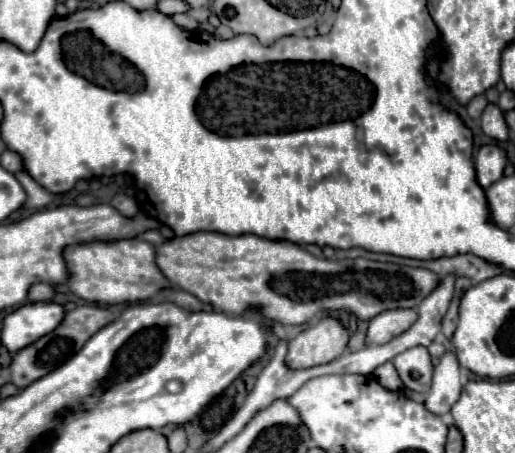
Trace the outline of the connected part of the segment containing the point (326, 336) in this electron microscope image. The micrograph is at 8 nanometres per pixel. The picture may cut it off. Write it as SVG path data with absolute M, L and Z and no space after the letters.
M326 317L318 325L304 329L288 343L286 363L292 369L308 369L338 359L348 345L348 331L338 319Z

